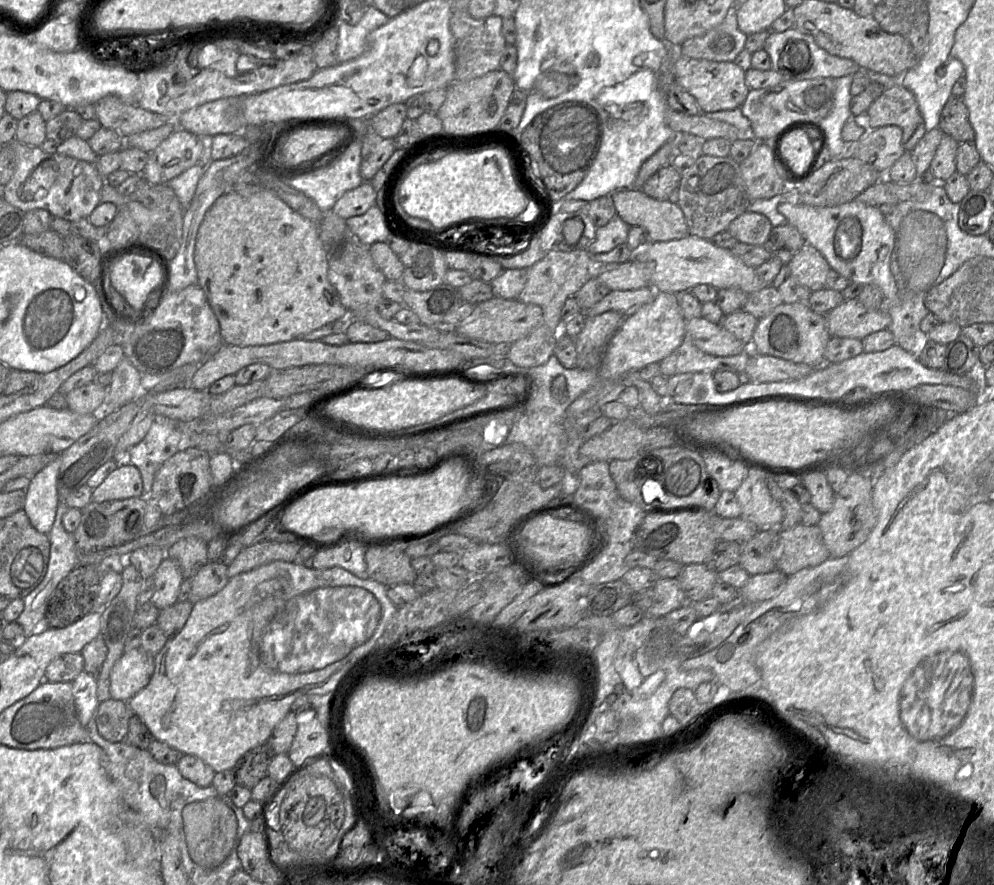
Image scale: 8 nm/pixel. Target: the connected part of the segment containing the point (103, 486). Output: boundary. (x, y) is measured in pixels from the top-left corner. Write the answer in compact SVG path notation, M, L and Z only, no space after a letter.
M119 464L93 489L92 501L101 503L141 497L142 490L143 483L139 470L132 464Z

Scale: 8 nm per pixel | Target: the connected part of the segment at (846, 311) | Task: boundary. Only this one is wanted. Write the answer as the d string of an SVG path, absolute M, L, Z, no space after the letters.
M855 298L844 300L826 315L831 337L863 340L871 333L887 329L891 319L884 309L872 310Z

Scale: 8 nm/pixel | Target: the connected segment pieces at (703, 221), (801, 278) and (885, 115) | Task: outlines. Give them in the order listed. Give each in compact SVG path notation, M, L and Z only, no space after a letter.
M700 154L693 165L681 172L677 204L683 212L688 235L711 240L717 233L728 230L730 223L746 211L750 203L740 163L730 156Z
M804 244L788 263L790 276L811 292L826 287L831 269L824 256L813 246Z
M901 84L887 88L866 112L869 128L896 125L902 129L902 146L911 152L926 133L914 94Z

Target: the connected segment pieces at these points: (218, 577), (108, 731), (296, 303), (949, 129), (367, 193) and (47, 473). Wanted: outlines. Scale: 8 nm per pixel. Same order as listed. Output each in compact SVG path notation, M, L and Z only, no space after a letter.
M220 561L206 563L191 578L191 602L208 598L225 587L229 581L228 566Z
M112 698L99 703L94 716L98 733L114 743L125 740L130 718L128 703Z
M262 189L251 196L242 196L233 191L227 191L221 195L206 212L200 225L196 238L194 261L198 276L197 284L204 291L206 299L219 322L220 334L224 344L246 347L290 341L328 323L344 322L349 318L349 311L341 303L337 290L327 277L329 254L320 239L319 224L294 211L272 191Z
M951 96L947 101L940 115L939 129L958 143L974 142L975 132L962 97Z
M363 182L359 187L346 192L335 203L332 211L347 220L354 216L363 215L376 204L377 192L370 182Z
M60 454L30 479L26 489L23 510L31 525L40 533L48 534L55 519L59 468Z

